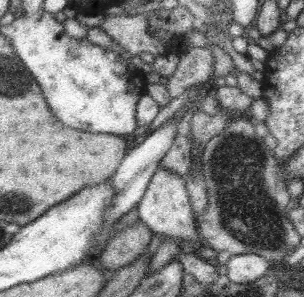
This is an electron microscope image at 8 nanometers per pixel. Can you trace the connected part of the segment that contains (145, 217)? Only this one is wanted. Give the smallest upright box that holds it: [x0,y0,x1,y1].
[137,168,198,242]

